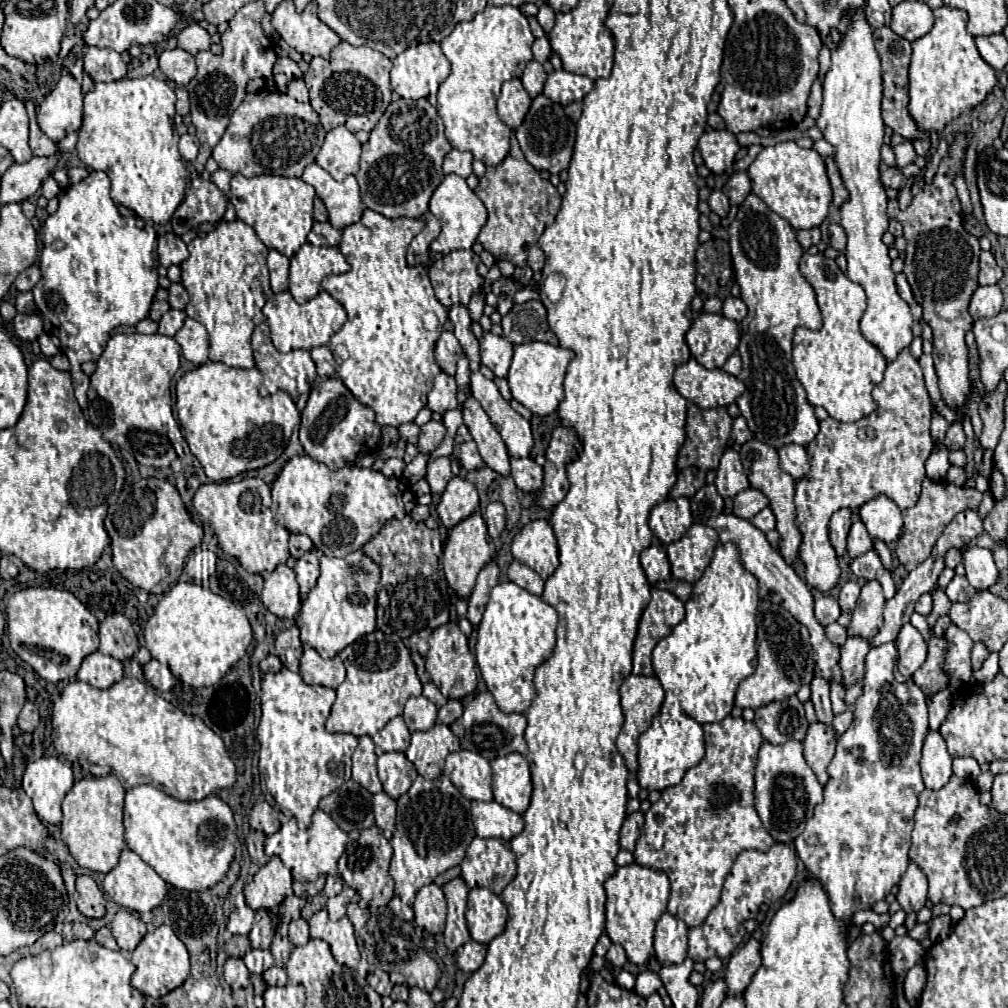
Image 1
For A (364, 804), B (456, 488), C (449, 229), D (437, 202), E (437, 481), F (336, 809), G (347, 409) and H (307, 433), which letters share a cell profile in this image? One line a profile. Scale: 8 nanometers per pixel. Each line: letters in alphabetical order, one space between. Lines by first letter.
A F
B
C D
E
G H

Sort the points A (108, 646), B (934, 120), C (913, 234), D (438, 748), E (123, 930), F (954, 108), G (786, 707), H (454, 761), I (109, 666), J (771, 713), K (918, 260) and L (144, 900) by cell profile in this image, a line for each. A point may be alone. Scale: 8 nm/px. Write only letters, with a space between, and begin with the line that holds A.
A
B F
C K
D
E
G J
H
I
L

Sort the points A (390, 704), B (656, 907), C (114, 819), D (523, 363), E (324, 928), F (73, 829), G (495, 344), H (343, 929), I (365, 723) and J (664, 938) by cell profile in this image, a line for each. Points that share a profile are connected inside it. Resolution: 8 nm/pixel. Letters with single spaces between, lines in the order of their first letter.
A I
B
C F
D
E H
G
J

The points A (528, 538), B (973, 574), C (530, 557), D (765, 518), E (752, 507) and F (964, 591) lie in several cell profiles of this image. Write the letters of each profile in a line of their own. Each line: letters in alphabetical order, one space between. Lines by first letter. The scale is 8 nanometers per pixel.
A C
B
D
E
F

